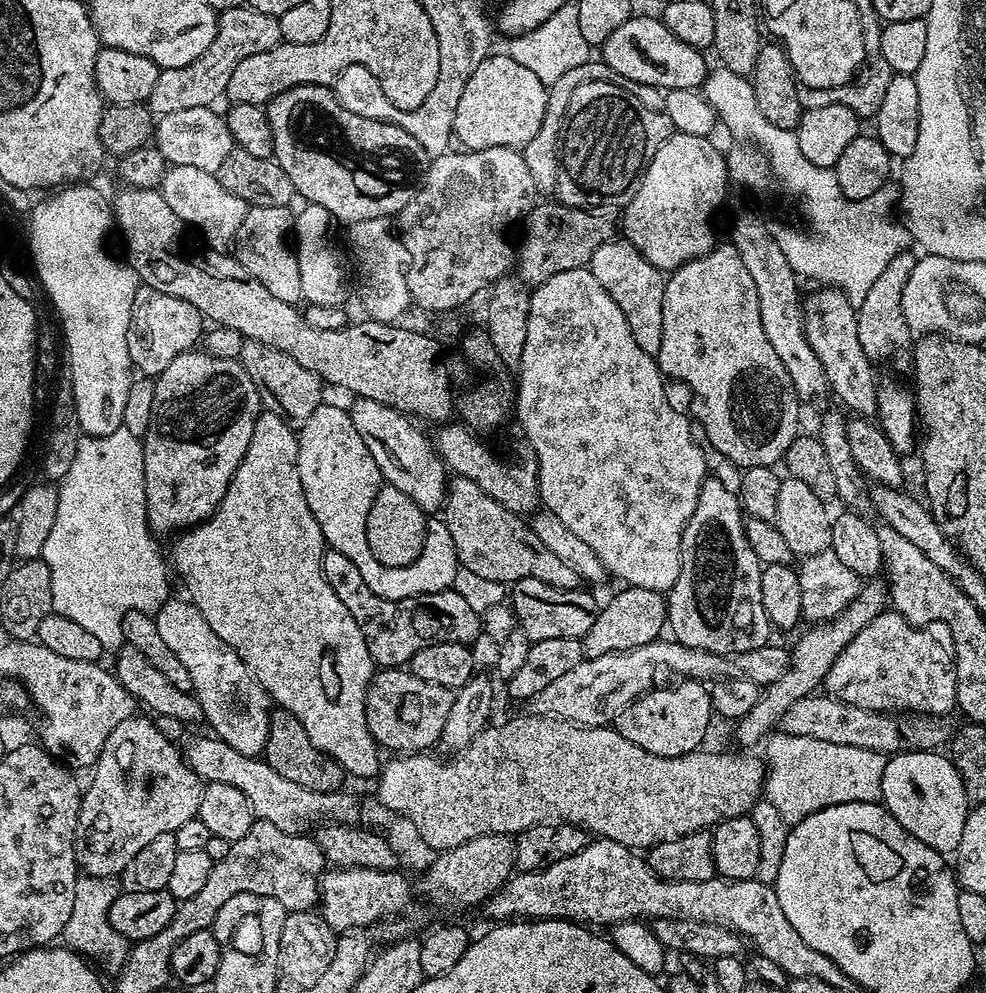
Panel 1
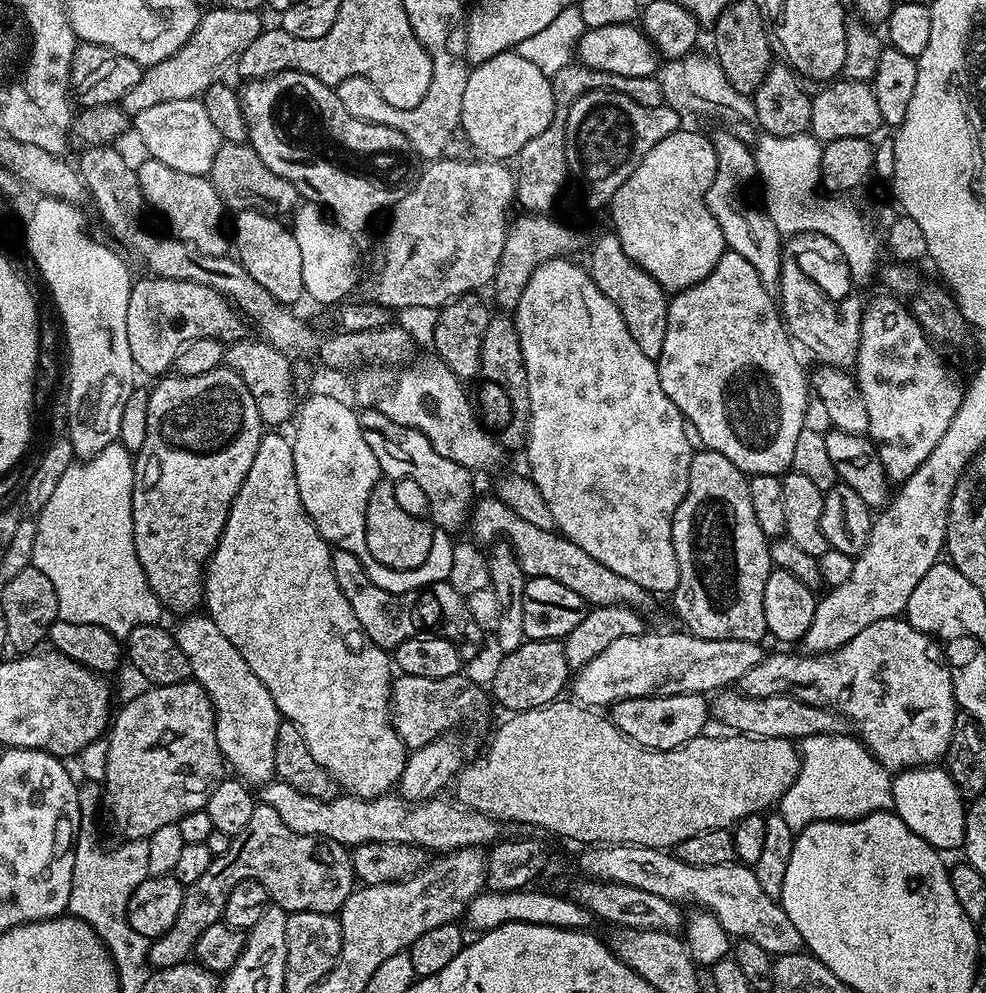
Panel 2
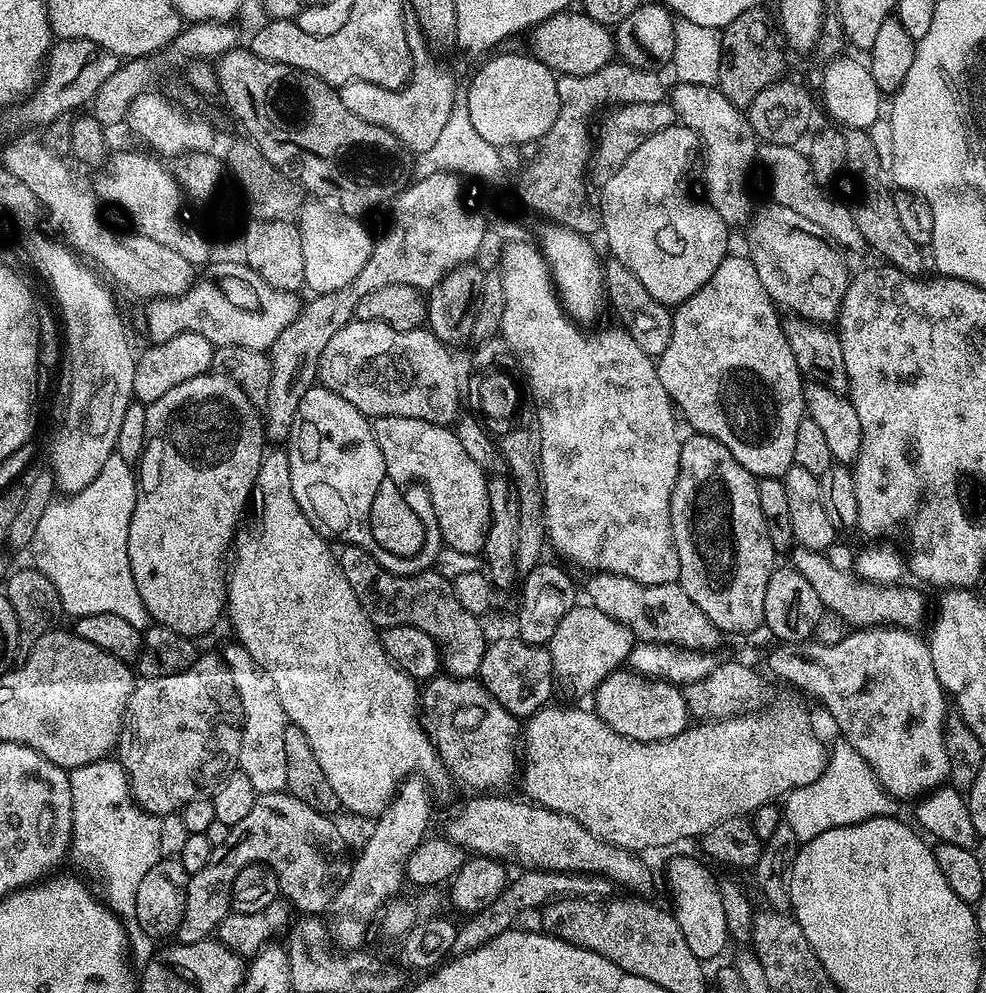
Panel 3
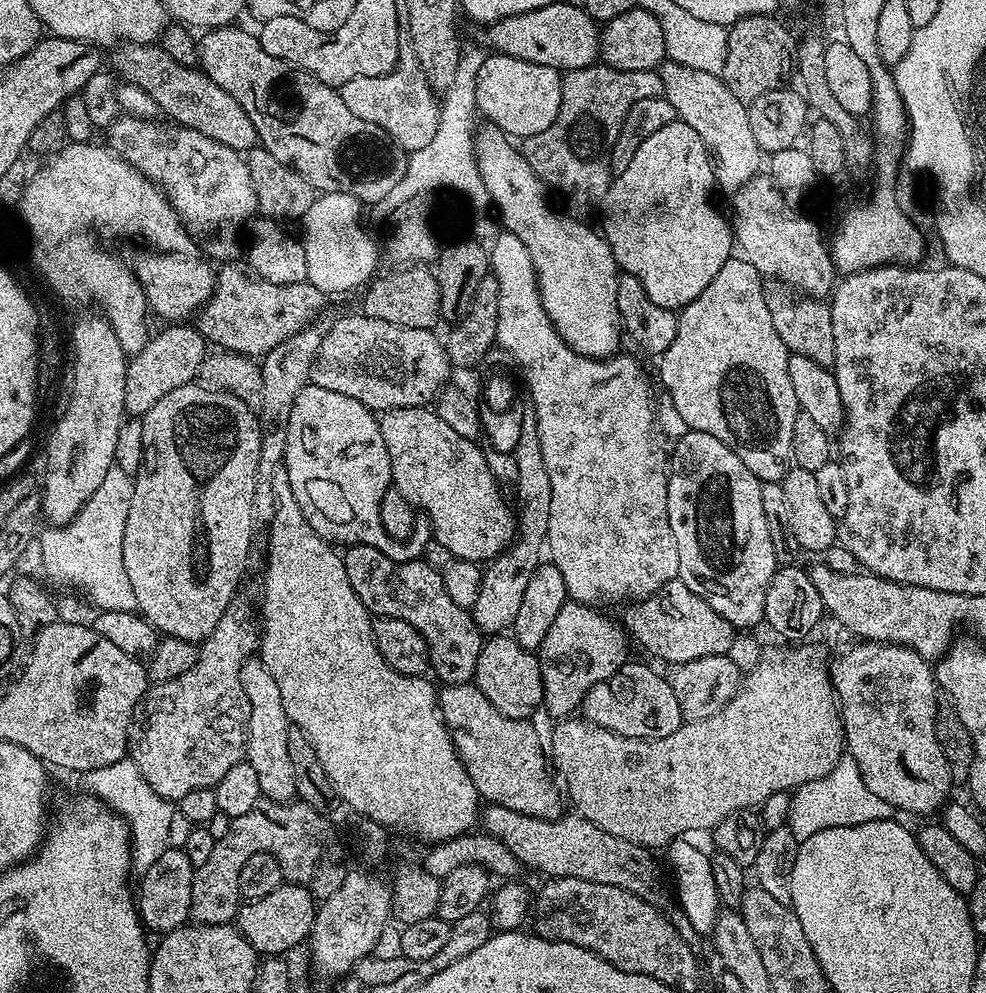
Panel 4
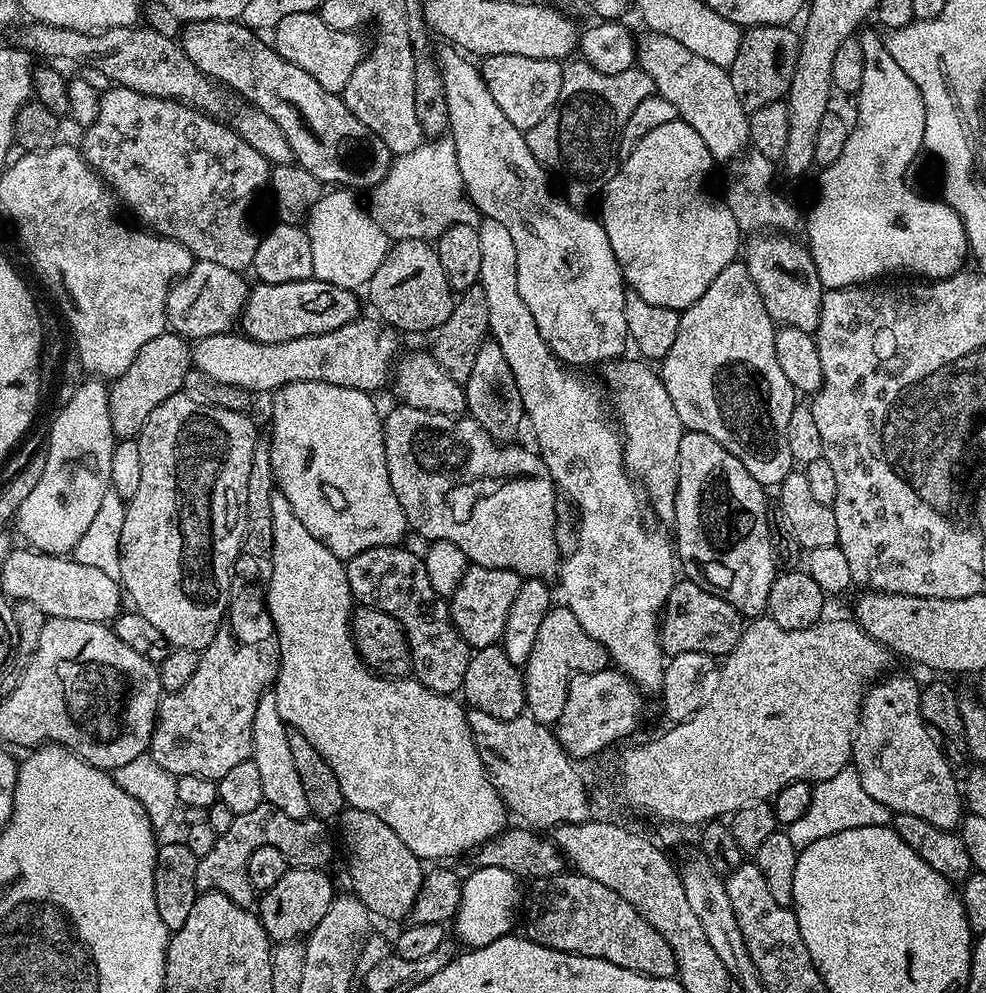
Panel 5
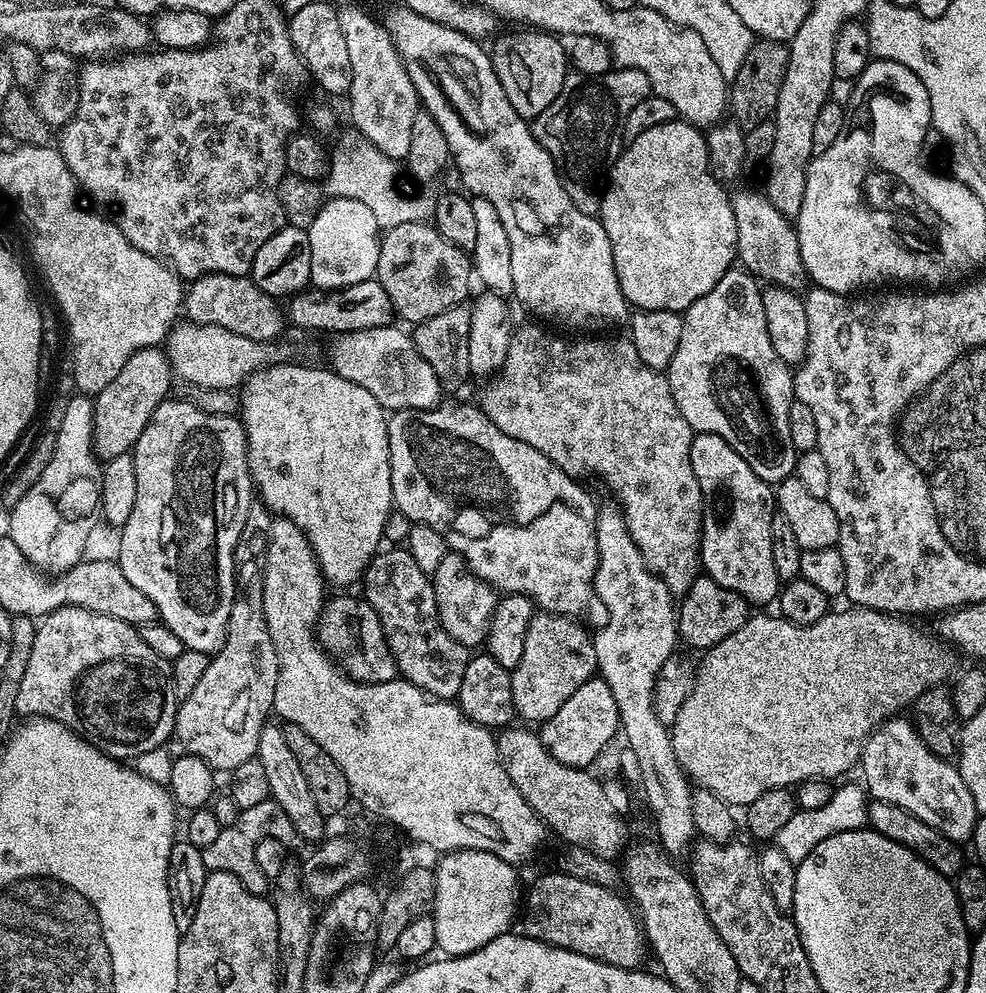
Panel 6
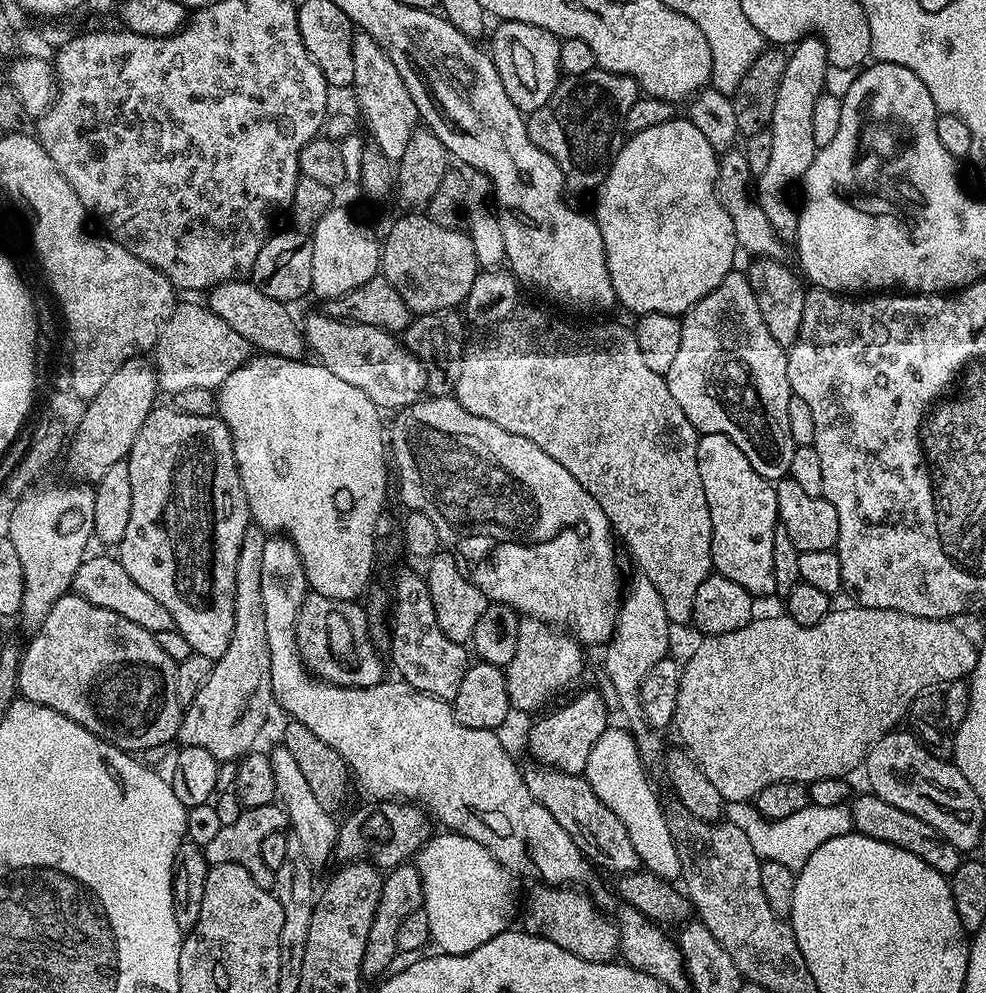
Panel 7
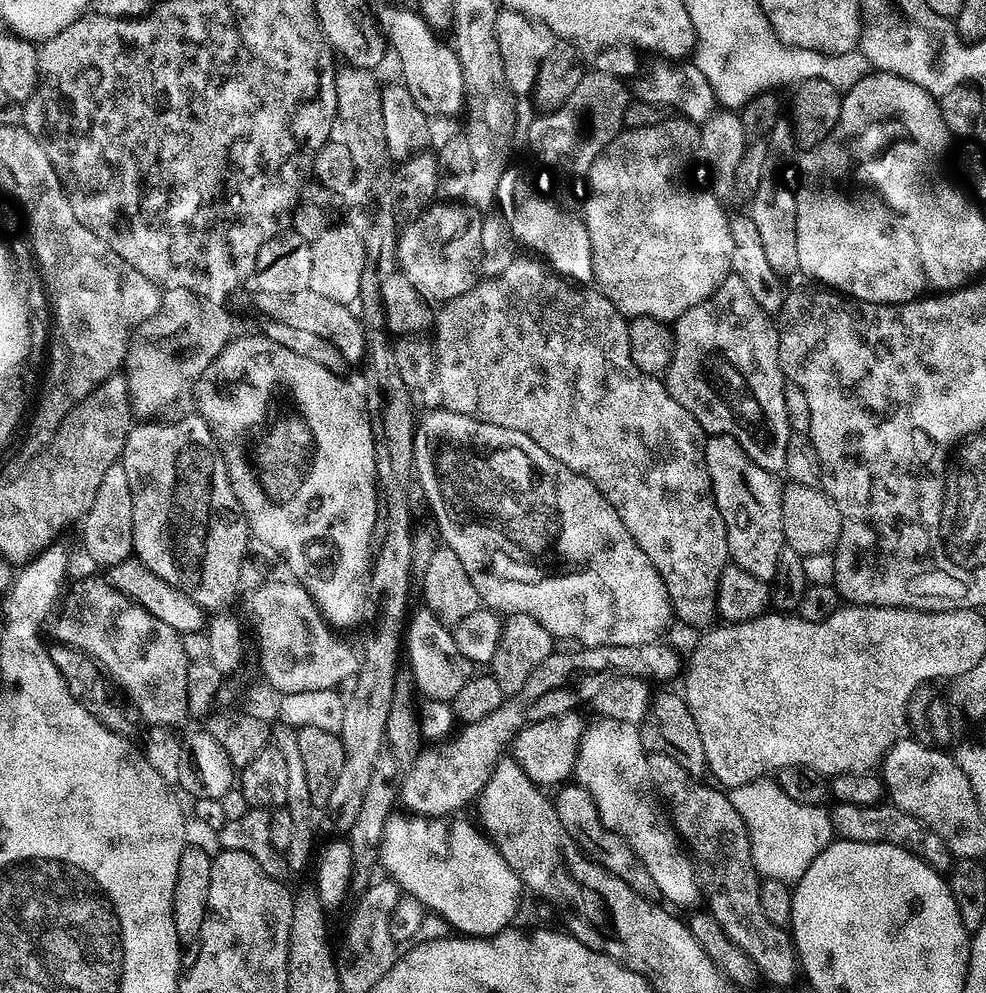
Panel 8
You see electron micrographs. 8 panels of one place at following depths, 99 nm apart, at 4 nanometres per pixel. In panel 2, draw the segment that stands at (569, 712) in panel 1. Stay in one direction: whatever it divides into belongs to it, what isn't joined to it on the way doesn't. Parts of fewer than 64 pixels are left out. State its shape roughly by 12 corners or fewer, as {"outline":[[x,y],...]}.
{"outline":[[687,630],[615,639],[571,677],[581,705],[715,694],[766,655]]}

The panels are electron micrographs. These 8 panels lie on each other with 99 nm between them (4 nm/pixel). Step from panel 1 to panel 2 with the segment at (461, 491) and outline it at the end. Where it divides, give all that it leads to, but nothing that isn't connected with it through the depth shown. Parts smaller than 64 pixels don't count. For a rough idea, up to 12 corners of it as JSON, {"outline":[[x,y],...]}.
{"outline":[[477,499],[471,539],[504,541],[527,577],[562,582],[585,605],[648,608],[638,582],[614,574],[559,531]]}

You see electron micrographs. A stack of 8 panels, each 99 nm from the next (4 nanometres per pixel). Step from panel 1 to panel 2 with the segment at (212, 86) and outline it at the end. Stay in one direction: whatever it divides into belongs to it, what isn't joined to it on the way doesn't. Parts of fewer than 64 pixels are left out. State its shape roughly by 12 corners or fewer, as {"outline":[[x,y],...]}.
{"outline":[[212,8],[126,93],[129,117],[221,83],[262,31],[260,12]]}

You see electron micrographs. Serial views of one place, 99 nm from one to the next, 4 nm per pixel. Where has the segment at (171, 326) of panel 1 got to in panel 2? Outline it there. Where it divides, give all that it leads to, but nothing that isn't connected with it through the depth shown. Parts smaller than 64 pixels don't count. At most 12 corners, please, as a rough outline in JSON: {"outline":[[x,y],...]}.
{"outline":[[151,274],[133,283],[136,367],[167,373],[189,340],[249,335],[218,290]]}

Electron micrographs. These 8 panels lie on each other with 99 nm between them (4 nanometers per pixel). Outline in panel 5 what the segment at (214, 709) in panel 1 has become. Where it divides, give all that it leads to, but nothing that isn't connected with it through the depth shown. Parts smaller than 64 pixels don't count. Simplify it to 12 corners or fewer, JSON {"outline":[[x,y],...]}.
{"outline":[[275,691],[254,710],[262,794],[290,818],[309,815]]}

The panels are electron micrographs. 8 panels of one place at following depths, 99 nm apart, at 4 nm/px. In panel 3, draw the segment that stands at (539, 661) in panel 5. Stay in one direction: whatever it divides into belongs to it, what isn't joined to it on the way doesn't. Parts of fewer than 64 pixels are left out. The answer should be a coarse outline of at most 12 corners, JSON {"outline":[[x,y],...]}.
{"outline":[[577,604],[548,643],[553,681],[591,697],[627,661],[629,627]]}

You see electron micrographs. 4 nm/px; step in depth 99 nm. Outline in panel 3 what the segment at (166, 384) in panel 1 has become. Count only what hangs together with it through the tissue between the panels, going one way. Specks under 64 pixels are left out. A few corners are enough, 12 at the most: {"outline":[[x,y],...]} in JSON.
{"outline":[[223,374],[147,405],[129,524],[155,623],[201,638],[266,451]]}

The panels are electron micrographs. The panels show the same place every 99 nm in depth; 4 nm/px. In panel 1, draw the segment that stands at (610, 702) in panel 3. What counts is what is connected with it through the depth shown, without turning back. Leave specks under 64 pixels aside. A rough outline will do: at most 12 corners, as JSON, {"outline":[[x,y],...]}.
{"outline":[[701,681],[657,686],[618,713],[655,756],[697,751],[714,721]]}

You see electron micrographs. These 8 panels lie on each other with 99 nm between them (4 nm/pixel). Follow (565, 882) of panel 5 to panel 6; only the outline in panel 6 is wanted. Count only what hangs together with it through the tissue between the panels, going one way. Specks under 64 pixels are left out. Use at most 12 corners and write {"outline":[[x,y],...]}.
{"outline":[[559,872],[526,888],[523,935],[639,969],[633,905]]}

